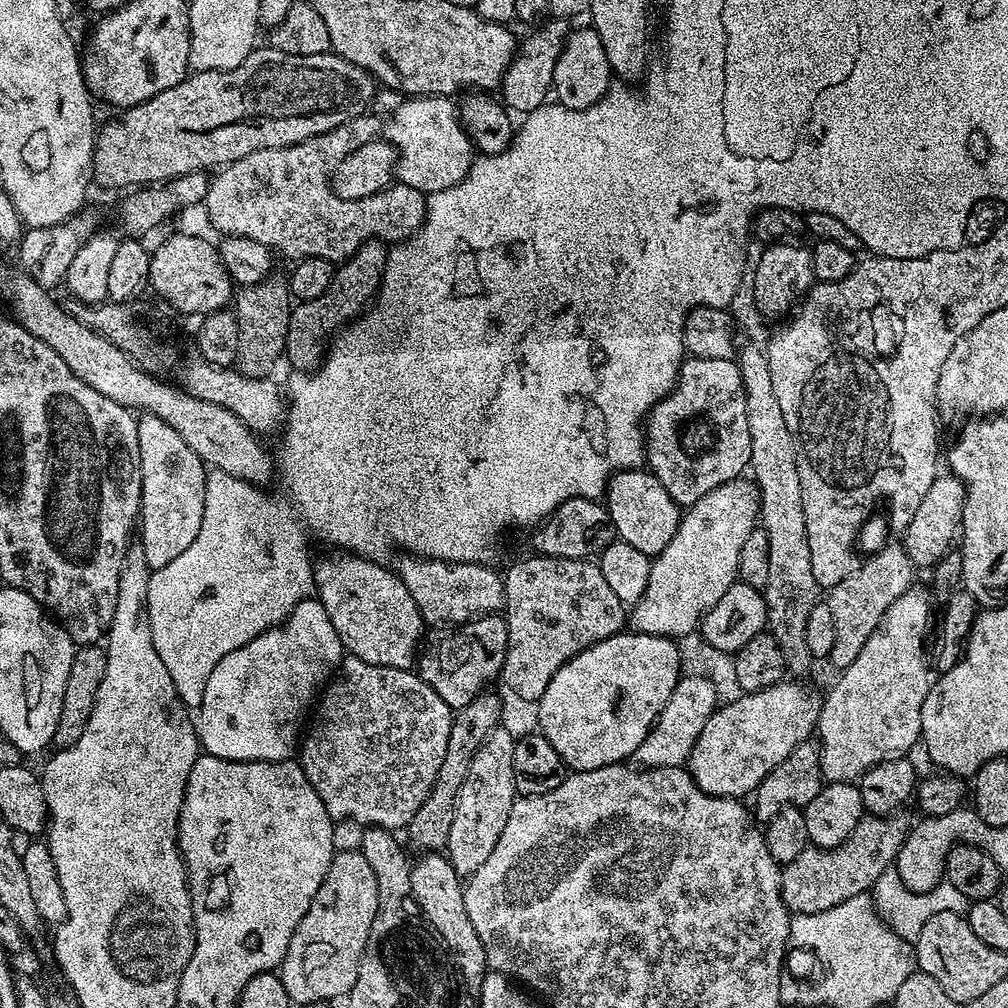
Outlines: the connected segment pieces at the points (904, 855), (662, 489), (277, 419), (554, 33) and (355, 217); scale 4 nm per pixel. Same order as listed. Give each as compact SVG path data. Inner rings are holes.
M968 806L955 808L950 814L930 816L921 821L921 824L911 825L908 835L904 837L903 846L898 850L894 865L902 882L906 882L906 886L915 892L928 892L935 884L941 883L944 863L955 844L973 844L983 852L989 852L992 842L1000 839L1000 829L986 826L980 815Z
M648 470L617 472L608 482L606 507L612 524L616 527L617 537L634 546L634 550L642 550L642 554L650 558L655 558L662 550L666 550L666 546L670 546L670 538L674 538L682 515L681 505L676 504L674 498L670 498L670 494L666 494L666 486L662 486L660 479Z
M192 354L176 368L175 383L194 398L202 398L206 402L224 404L242 421L247 428L257 434L272 432L281 427L282 417L286 412L286 400L282 388L272 378L250 378L236 371L235 367L219 368L203 360L199 354Z
M552 18L549 19L549 21L550 22L546 23L543 28L537 27L535 30L532 30L537 30L537 32L532 32L525 40L521 39L519 41L516 53L512 56L510 66L505 70L504 76L500 79L500 87L498 89L499 99L502 101L504 107L513 113L520 112L519 114L527 114L533 112L535 108L540 108L549 99L554 64L557 62L558 54L561 53L565 38L572 29L571 23L567 19Z
M240 168L228 172L212 189L212 200L203 200L208 220L224 236L245 236L269 250L281 252L289 262L322 258L343 262L357 252L367 240L403 242L424 224L425 193L399 182L370 198L343 200L336 192L320 192L316 180L300 180L296 172L268 180L272 191L256 192L252 200L252 180L240 184Z

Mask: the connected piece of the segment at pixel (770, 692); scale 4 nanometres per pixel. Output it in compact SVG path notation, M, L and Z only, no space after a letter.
M785 678L766 690L743 693L741 700L721 703L702 726L698 742L688 755L687 769L694 782L711 796L744 798L756 788L798 746L817 731L820 723L821 693L811 692L799 679Z

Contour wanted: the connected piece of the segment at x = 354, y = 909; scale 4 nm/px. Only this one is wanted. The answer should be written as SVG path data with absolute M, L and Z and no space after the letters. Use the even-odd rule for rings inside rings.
M362 852L335 853L326 870L326 878L322 878L322 886L318 886L318 894L314 894L314 902L310 902L306 918L298 922L298 930L294 930L290 946L286 950L286 958L278 969L282 986L286 986L286 994L293 1005L320 1004L323 1000L336 1000L339 996L340 999L347 997L358 978L366 942L370 938L374 918L378 912L378 881Z

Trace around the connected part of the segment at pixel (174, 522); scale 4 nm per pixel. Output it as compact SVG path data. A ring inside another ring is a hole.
M144 414L137 419L136 425L140 455L138 543L146 554L149 569L155 570L166 566L166 562L186 550L198 536L204 509L206 465L186 442L182 442L178 430L166 426L162 418Z

